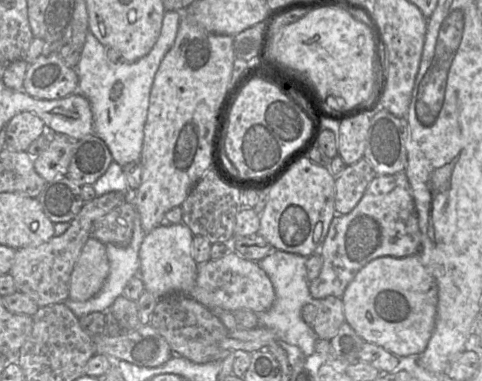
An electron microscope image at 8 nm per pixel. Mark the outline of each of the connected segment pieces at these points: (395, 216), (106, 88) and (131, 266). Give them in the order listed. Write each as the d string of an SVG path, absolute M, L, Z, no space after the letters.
M398 172L392 175L377 175L369 184L359 203L350 213L336 214L333 218L322 246L316 252L321 254L323 266L319 276L310 282L310 295L314 300L321 300L328 296L341 298L356 274L372 260L383 256L403 258L419 254L421 246L422 235L418 213L413 190L406 173Z
M166 11L153 48L147 55L131 63L109 61L107 48L93 34L89 32L85 38L80 60L74 67L79 79L76 93L88 99L93 114L94 134L105 142L113 162L121 166L140 160L153 81L160 63L174 44L182 16L182 12Z
M136 211L129 245L125 247L111 243L106 245L109 274L101 290L86 301L74 301L68 298L63 302L76 317L81 318L93 312L107 312L115 299L122 295L127 282L139 273L139 249L145 236Z

